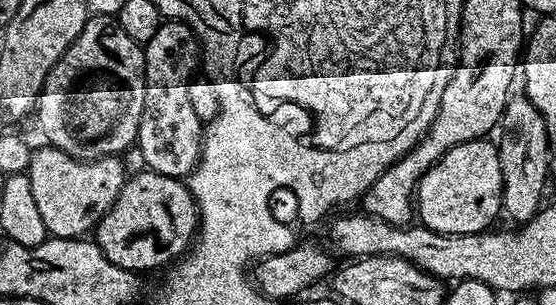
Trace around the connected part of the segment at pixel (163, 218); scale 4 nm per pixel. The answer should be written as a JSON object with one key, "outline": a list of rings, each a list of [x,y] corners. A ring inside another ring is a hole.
{"outline":[[[144,171],[124,180],[113,207],[95,226],[93,240],[101,247],[109,263],[142,274],[143,269],[159,269],[167,264],[170,266],[176,259],[182,258],[192,248],[198,232],[199,209],[195,206],[190,188],[180,178]]]}

